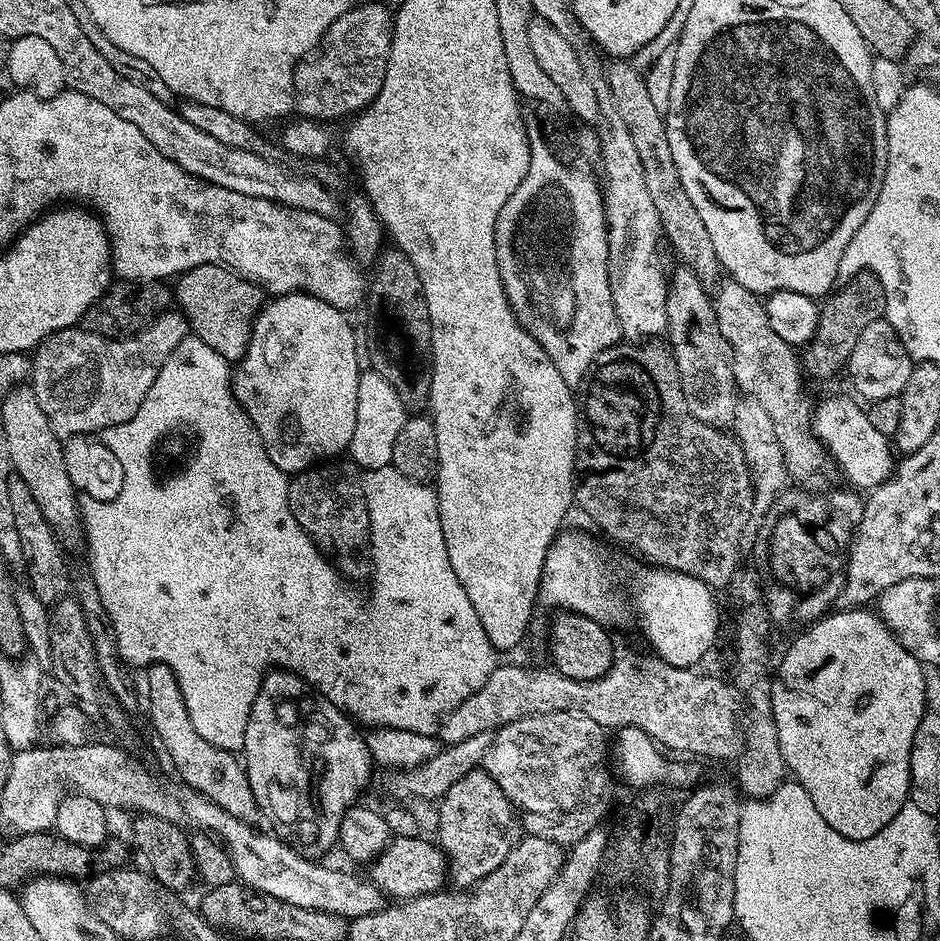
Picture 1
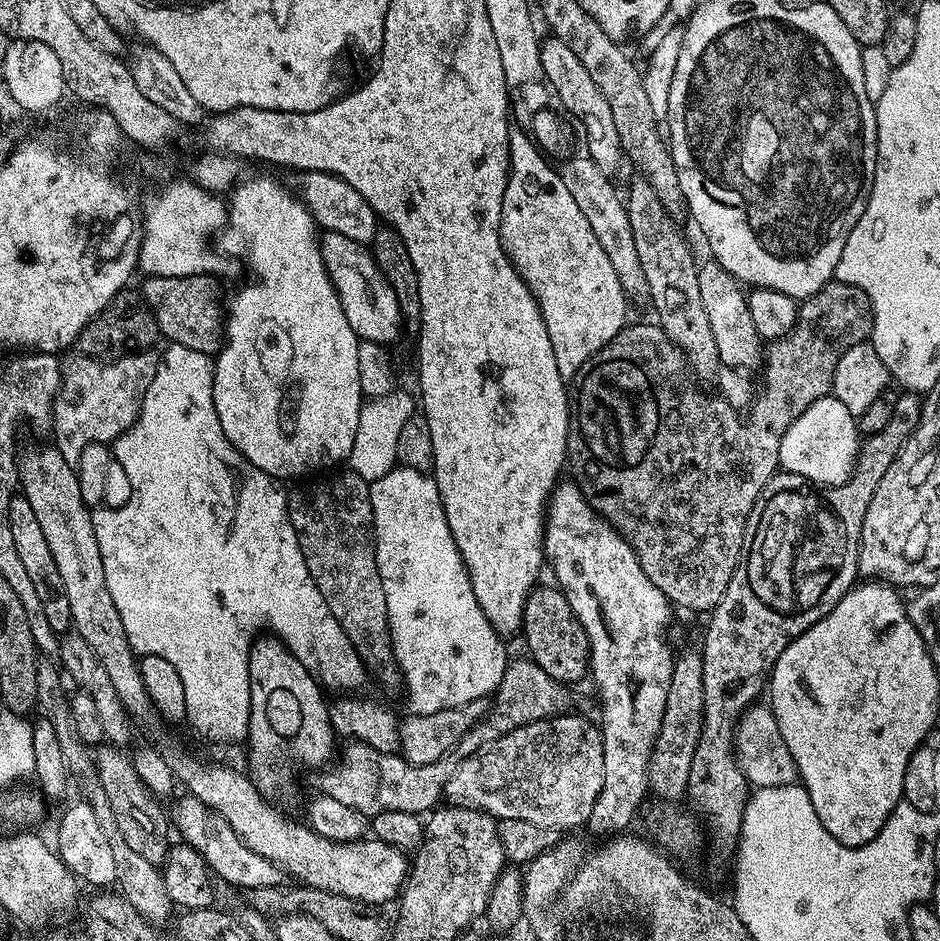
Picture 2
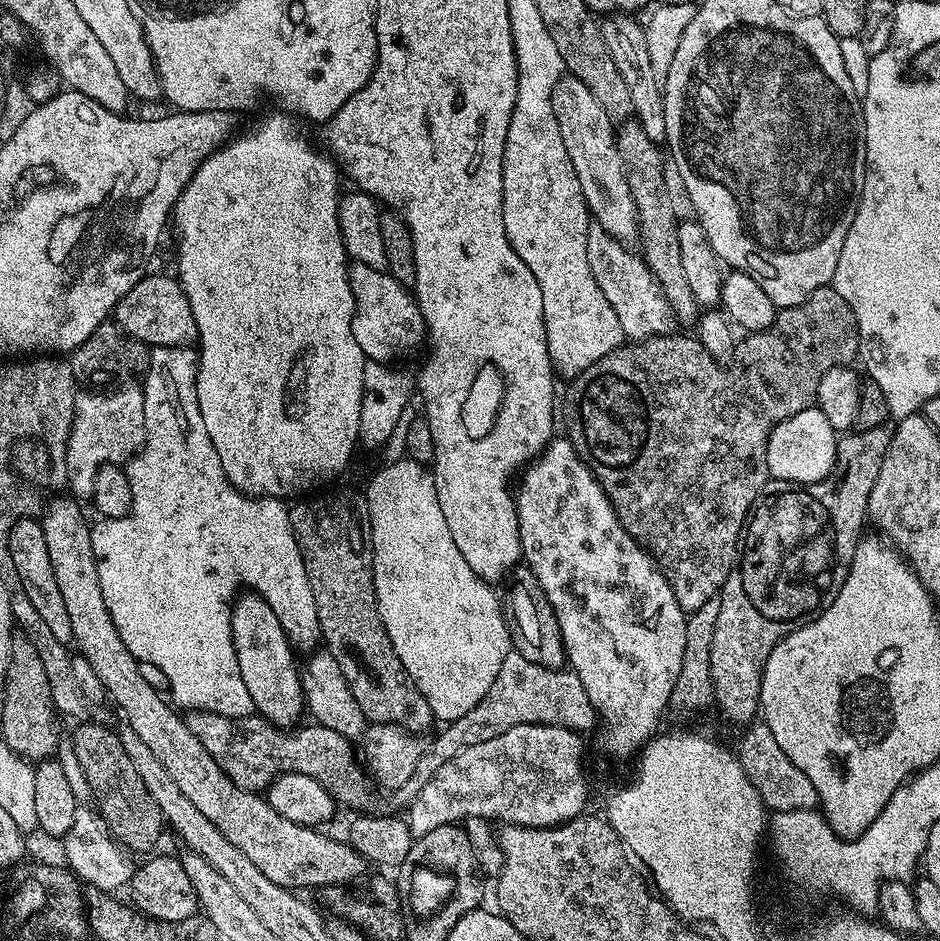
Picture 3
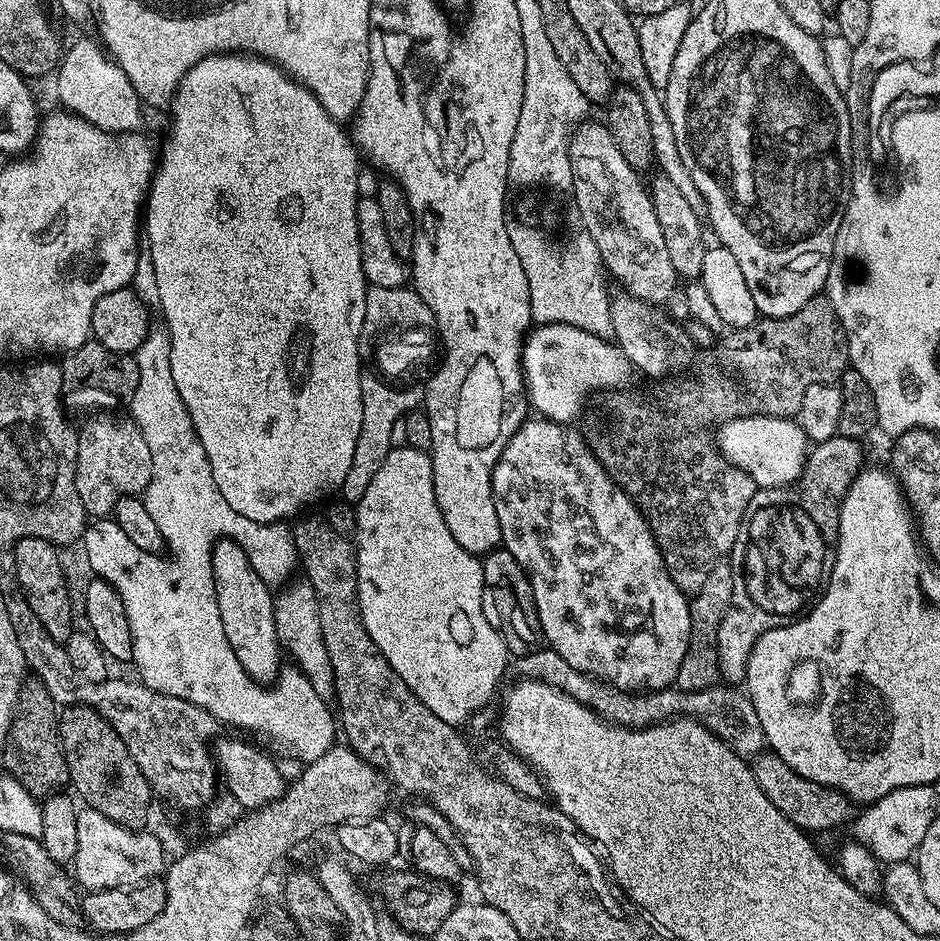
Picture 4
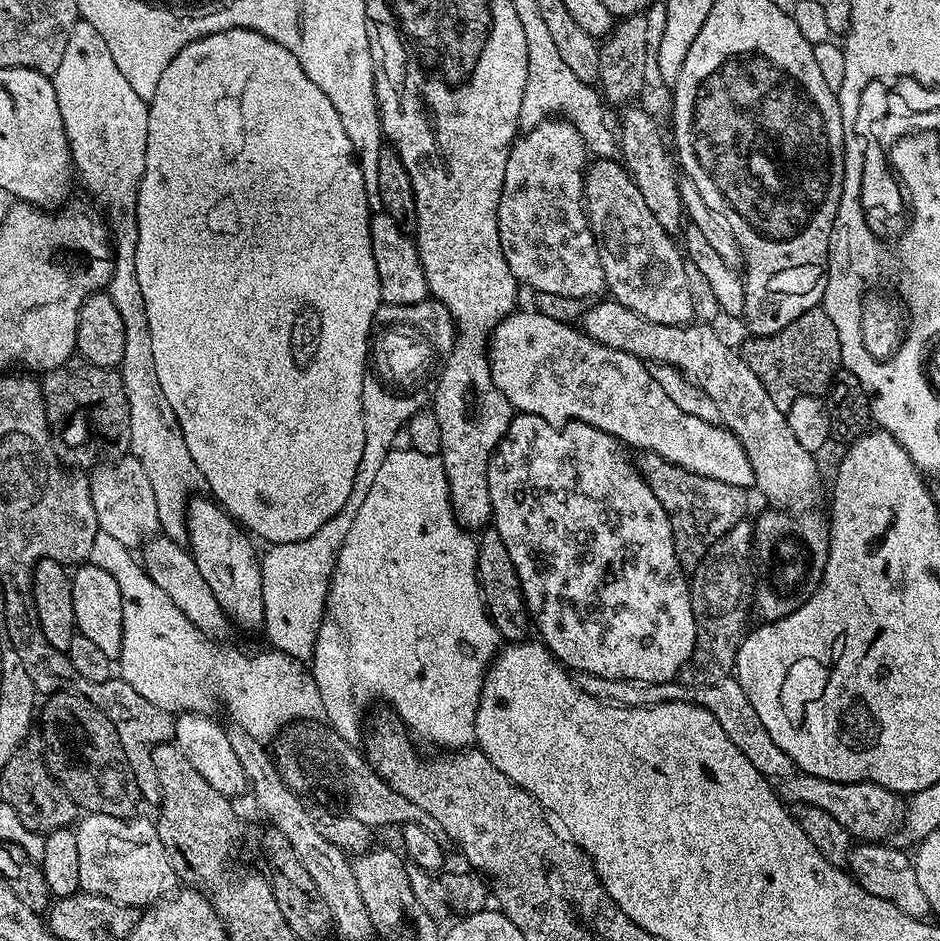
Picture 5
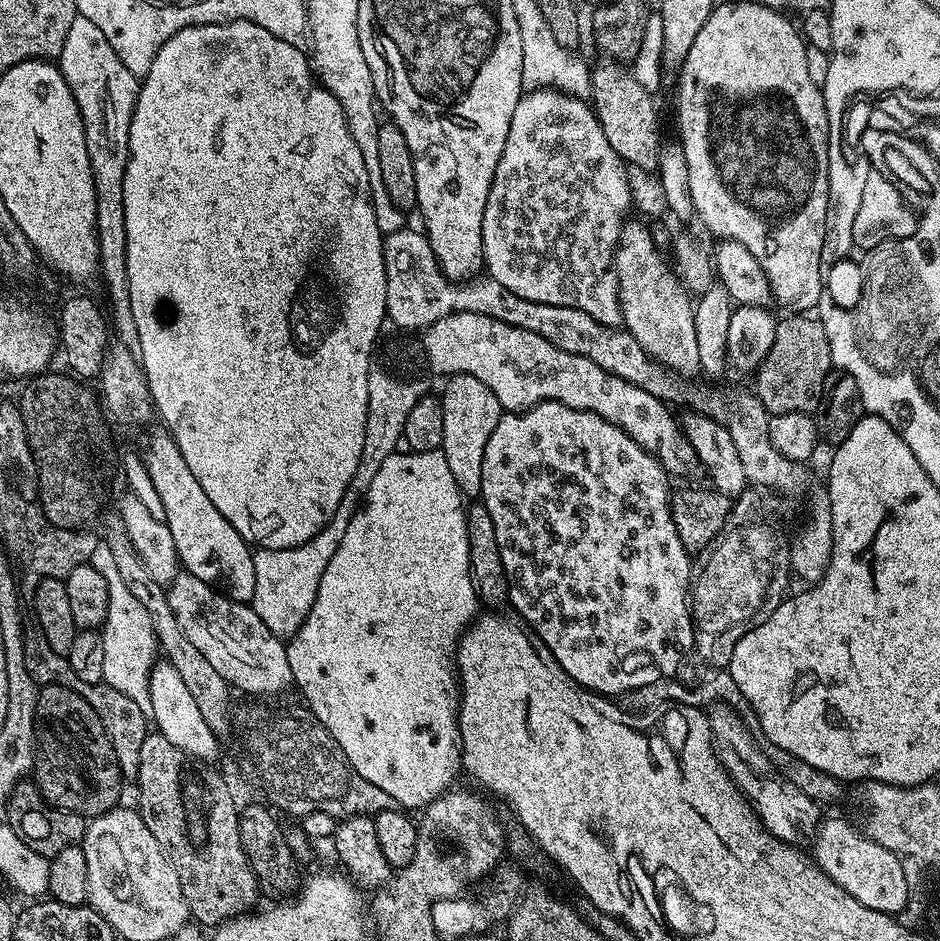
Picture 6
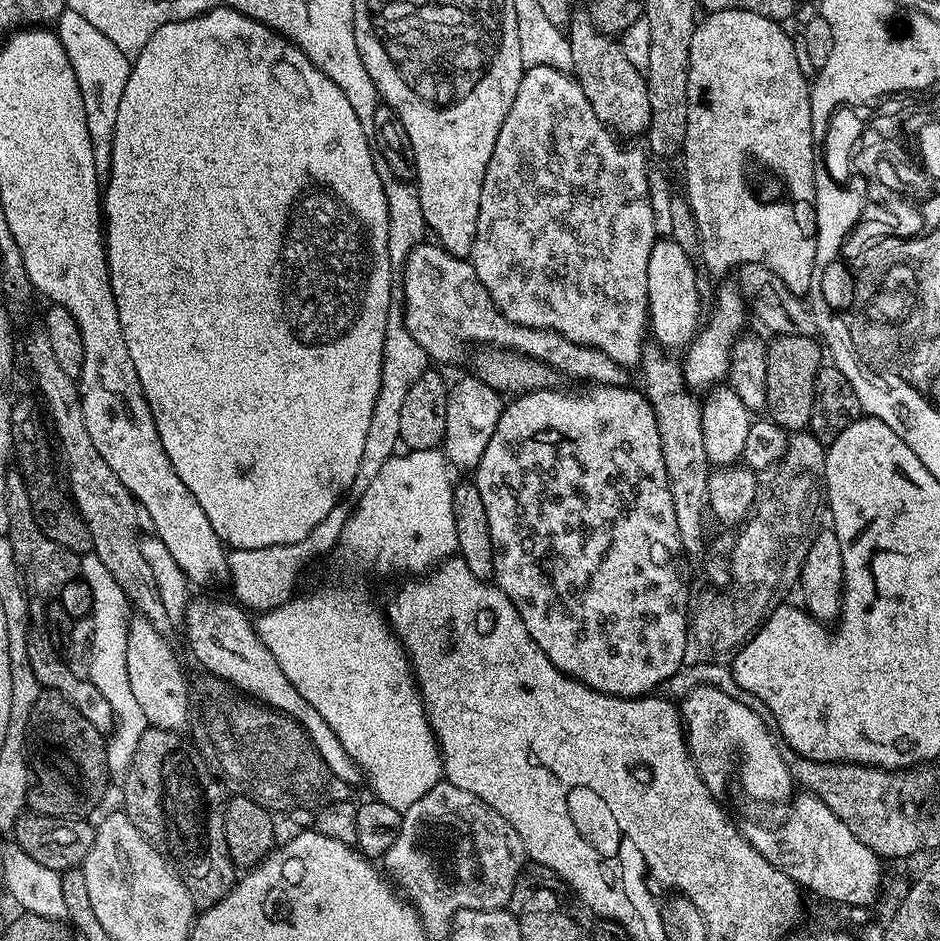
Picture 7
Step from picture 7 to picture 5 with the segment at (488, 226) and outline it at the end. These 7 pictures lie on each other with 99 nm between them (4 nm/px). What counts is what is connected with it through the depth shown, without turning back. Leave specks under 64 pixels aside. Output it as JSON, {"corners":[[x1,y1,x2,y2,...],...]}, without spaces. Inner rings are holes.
{"corners":[[549,118,517,135,508,151,506,174,498,202,498,238,502,254,521,284,529,284,536,294,554,294,583,301,584,296,599,297,605,291,600,251,584,209,584,173,590,160,590,149,571,120]]}

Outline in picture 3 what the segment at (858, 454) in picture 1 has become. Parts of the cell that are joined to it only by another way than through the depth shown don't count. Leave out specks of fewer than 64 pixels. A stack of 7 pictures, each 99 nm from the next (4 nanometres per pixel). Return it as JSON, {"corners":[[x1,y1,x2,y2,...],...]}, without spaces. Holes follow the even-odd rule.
{"corners":[[813,406,794,414,794,418,786,418,786,422,778,422,768,435,766,446,766,462,768,474,773,480,793,480,796,484,813,484,824,480,836,465,836,442,838,433,826,422,826,414,822,414,819,406]]}

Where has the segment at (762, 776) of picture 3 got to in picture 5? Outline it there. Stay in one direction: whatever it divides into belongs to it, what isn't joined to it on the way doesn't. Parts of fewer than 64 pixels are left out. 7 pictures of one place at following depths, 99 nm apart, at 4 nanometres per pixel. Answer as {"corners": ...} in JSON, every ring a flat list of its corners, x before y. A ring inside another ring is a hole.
{"corners":[[797,774,779,783,778,794,785,803,816,806,825,810,850,836,868,842,883,839,894,824,899,823,902,812,899,795,877,783,838,783,818,779,817,776]]}

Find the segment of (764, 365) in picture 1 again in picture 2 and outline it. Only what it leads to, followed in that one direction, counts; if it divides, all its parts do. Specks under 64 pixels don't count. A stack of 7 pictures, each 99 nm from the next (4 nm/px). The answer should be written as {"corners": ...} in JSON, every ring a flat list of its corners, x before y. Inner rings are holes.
{"corners":[[711,258,705,260,705,264,703,261,697,267,698,291,700,291,702,297,702,306,706,310,706,318,710,318,710,330,714,330,714,342,720,351,720,359,729,368,737,370,748,370,744,368,759,369,762,364,762,339,758,330,755,329,745,289,741,287,738,281,721,264,716,263]]}

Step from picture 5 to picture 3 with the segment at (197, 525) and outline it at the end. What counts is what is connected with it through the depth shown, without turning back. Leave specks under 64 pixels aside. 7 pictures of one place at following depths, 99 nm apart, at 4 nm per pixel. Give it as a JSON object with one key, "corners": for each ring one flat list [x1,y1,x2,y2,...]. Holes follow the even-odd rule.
{"corners":[[255,594,244,595,248,596,237,595,232,606,232,641,242,682,246,682,246,690,250,690,253,709,269,724,285,730,295,729,301,723,300,715,305,715,306,707,303,688,300,685,300,668,298,661,292,657,293,645,289,644,288,636,282,630,282,622,278,622,278,614,270,610,268,603]]}

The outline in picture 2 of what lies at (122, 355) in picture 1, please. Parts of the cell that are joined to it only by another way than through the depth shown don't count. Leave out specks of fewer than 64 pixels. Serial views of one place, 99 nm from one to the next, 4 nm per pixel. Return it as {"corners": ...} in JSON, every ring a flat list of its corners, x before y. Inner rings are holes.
{"corners":[[152,350,134,352,111,362,75,354,68,361,63,361,60,388,52,403,50,424,56,427,54,446,68,464,79,464,86,446,111,445,139,418,146,390,150,390,150,382,154,382,154,374,160,365,160,356,154,353]]}

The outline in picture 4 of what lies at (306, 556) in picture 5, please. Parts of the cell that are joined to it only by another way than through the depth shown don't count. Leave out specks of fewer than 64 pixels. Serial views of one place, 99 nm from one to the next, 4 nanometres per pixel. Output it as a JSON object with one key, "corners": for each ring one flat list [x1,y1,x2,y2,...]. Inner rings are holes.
{"corners":[[360,376,362,390,362,430,358,430,358,446,354,446,354,462,350,462,350,474,346,474,346,482,340,487,339,495,349,505,360,503,362,494,366,494,366,486,374,479,382,462,391,454,394,441,392,435,397,435,398,425,409,412,419,409,425,392,388,392,384,384,376,384,372,376],[300,582,300,584,292,584,289,583,287,587,283,589,284,593,277,595,274,600,274,607,272,613,274,614,274,626,276,627,276,633,278,634,278,642,280,643,281,649,288,655,290,654,291,658,289,658,310,680,310,683,314,687,316,693,320,694,325,700,329,699,335,693,335,684,333,682,333,667,330,666,330,656,326,651,326,642,322,638,322,626,320,625,320,619,318,618,318,606,316,605,316,595,314,594,314,590,308,583]]}

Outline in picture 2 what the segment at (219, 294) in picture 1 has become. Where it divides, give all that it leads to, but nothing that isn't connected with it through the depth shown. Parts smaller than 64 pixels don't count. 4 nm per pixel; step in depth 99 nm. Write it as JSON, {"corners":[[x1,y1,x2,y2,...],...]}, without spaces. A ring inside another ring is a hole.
{"corners":[[208,274,182,278,150,276,143,281,142,287,142,299,154,314,161,337,174,344,190,346,190,350,198,350,209,358,215,357,222,347,225,321,212,280]]}

